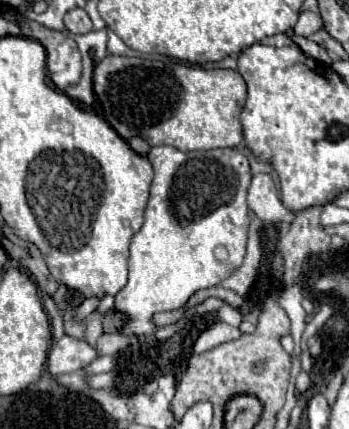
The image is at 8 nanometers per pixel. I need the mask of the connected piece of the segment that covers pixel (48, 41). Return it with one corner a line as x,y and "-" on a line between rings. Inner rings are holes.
24,17
22,35
30,37
46,49
46,65
50,79
54,81
58,91
66,91
68,87
76,85
82,75
82,57
78,51
78,45
72,37
64,35
62,31
48,29
38,21
32,21

